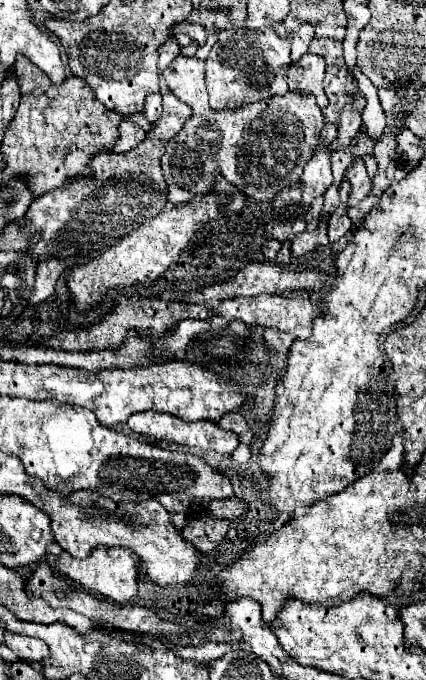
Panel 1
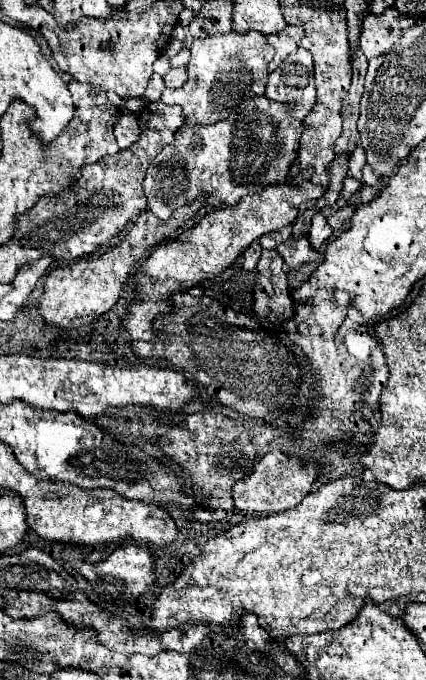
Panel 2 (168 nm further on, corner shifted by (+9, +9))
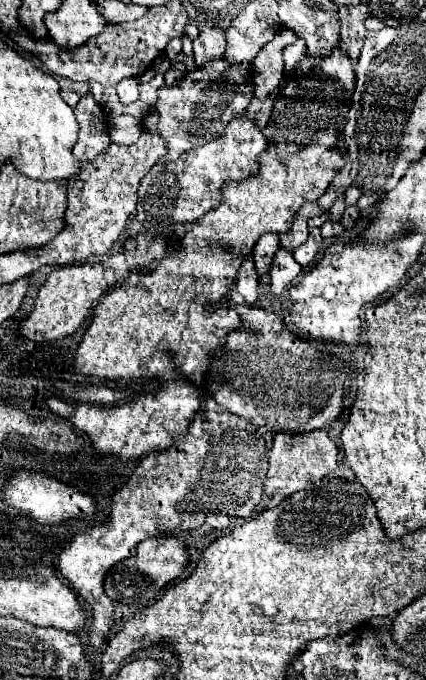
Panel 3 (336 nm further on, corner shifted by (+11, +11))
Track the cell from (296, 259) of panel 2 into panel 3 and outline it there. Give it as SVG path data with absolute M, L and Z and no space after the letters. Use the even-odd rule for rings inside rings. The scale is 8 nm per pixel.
M281 247L275 257L273 257L273 265L271 265L271 293L275 297L279 297L285 287L289 287L299 275L301 275L303 267L293 259L291 251Z

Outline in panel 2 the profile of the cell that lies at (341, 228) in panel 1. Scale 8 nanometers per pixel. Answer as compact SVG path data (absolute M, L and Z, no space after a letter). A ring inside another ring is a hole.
M317 213L317 215L313 217L313 221L311 221L311 229L309 229L309 241L311 241L311 247L313 247L315 251L319 251L321 245L323 245L323 241L327 241L329 237L331 237L331 227L329 227L327 219L325 219L321 213Z

